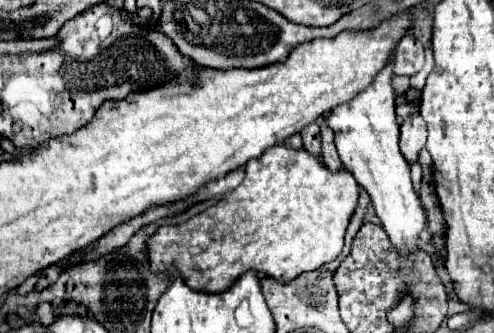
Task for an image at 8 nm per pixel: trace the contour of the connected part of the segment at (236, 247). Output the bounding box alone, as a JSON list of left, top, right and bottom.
[148,145,360,293]

